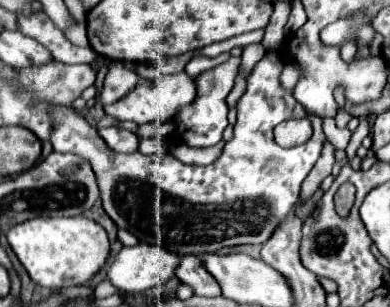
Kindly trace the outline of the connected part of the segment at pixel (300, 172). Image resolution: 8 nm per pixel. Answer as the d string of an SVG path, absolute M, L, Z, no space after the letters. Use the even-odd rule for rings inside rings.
M267 51L265 57L255 65L253 73L247 77L247 91L245 91L245 95L243 95L243 97L239 99L239 103L237 103L237 123L235 123L235 129L233 129L233 139L225 143L225 147L223 147L221 155L217 157L217 161L211 163L211 165L207 165L207 167L181 163L181 161L179 161L177 157L173 157L173 155L143 155L143 153L127 153L127 155L123 155L123 153L113 153L113 151L107 147L107 143L97 135L97 131L95 131L81 115L77 115L73 109L55 109L55 125L51 127L51 145L53 145L53 149L59 151L59 153L75 153L75 155L79 155L79 157L83 157L83 159L87 159L87 161L91 163L91 169L93 169L95 177L97 177L97 183L99 183L99 191L101 191L101 201L103 201L105 213L117 223L119 229L127 229L129 233L133 233L133 235L135 235L139 241L143 241L143 243L159 245L159 247L163 247L163 249L167 249L167 251L171 251L171 253L177 253L179 257L185 257L185 255L199 255L199 253L215 253L217 249L231 247L231 245L241 245L241 243L265 243L267 237L271 237L271 233L279 227L279 221L283 221L283 217L287 217L287 215L291 213L291 209L295 207L295 203L299 201L301 183L303 183L303 179L309 175L309 171L313 169L313 165L317 163L317 159L319 159L319 155L321 155L321 149L323 149L323 145L325 145L325 141L327 141L327 139L325 139L325 133L323 133L323 129L321 129L323 119L321 119L321 117L315 117L313 113L307 113L307 109L303 109L303 105L299 105L299 101L295 101L293 93L287 91L287 89L283 89L283 85L279 85L279 75L281 75L283 67L285 67L283 57L281 57L279 53L273 53L273 51ZM297 117L305 117L305 119L309 119L309 121L313 123L313 137L311 137L307 143L299 145L299 147L289 147L289 149L279 147L279 145L275 143L275 139L273 139L273 127L279 125L281 121L297 119Z

